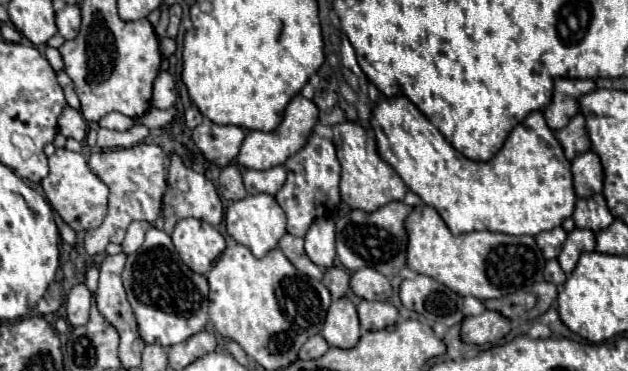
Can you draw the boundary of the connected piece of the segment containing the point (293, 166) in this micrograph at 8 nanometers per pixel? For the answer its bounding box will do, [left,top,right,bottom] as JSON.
[275,133,341,237]

